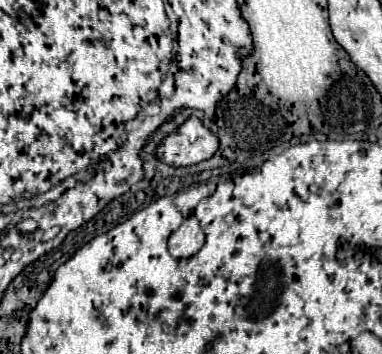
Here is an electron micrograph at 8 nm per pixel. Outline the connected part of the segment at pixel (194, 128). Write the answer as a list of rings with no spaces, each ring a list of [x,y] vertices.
[[[190,117],[174,135],[158,147],[158,155],[176,167],[186,167],[210,159],[218,149],[216,135],[206,129],[200,119]]]

